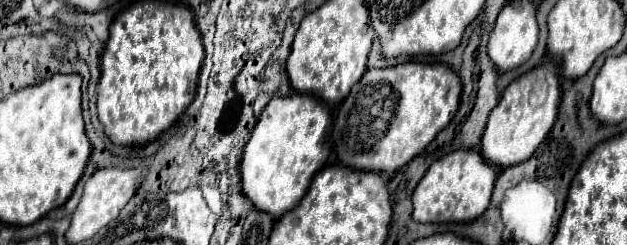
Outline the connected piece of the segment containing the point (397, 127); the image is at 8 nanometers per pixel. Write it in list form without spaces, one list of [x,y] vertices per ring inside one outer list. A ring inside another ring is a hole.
[[[407,61],[391,69],[367,69],[335,117],[335,153],[345,167],[395,173],[449,125],[459,109],[459,97],[461,81],[449,65]]]

